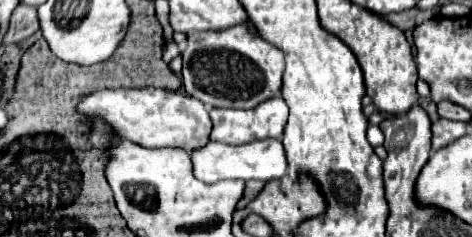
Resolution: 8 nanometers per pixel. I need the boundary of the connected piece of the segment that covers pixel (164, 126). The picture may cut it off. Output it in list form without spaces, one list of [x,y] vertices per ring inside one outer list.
[[[118,88],[98,90],[80,100],[78,110],[102,118],[124,140],[144,148],[182,148],[186,152],[202,148],[210,140],[212,122],[208,110],[196,98],[162,88]]]

